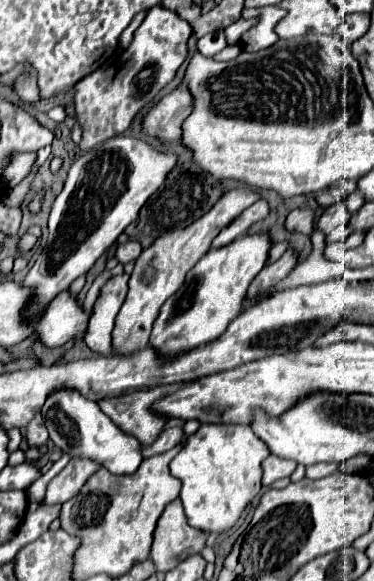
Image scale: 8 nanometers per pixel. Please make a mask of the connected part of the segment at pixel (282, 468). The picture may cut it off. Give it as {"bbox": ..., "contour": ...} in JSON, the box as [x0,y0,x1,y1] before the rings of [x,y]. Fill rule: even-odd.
{"bbox":[262,456,296,488],"contour":[[[268,456],[264,462],[262,462],[262,468],[264,468],[264,478],[262,478],[262,484],[268,488],[272,482],[280,480],[280,478],[288,478],[294,468],[296,468],[296,462],[290,462],[286,458],[278,458],[278,456]]]}

